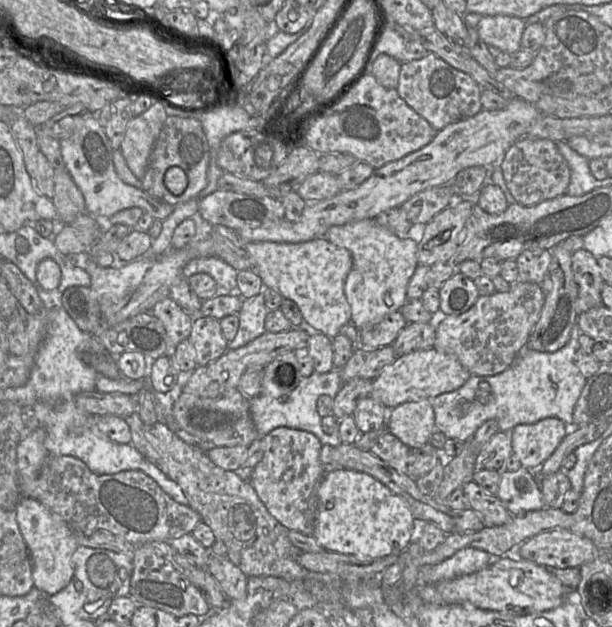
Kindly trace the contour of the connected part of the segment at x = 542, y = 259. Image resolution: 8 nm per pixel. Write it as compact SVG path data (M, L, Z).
M528 250L515 260L518 267L519 282L541 285L545 280L551 263L551 250Z

